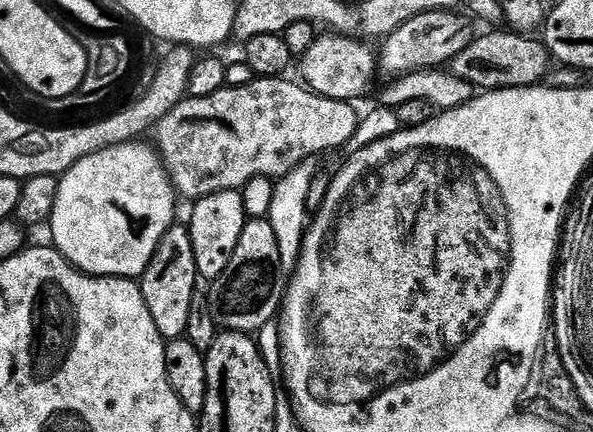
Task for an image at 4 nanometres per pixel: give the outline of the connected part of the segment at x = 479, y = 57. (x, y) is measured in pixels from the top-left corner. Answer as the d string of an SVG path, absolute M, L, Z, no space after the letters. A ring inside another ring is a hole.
M492 28L489 34L484 34L481 38L473 37L471 42L462 52L458 52L450 63L450 73L455 78L466 80L477 91L487 92L490 90L509 90L519 86L535 86L545 81L548 74L548 62L550 55L547 46L536 36L525 36L515 33L507 28Z

